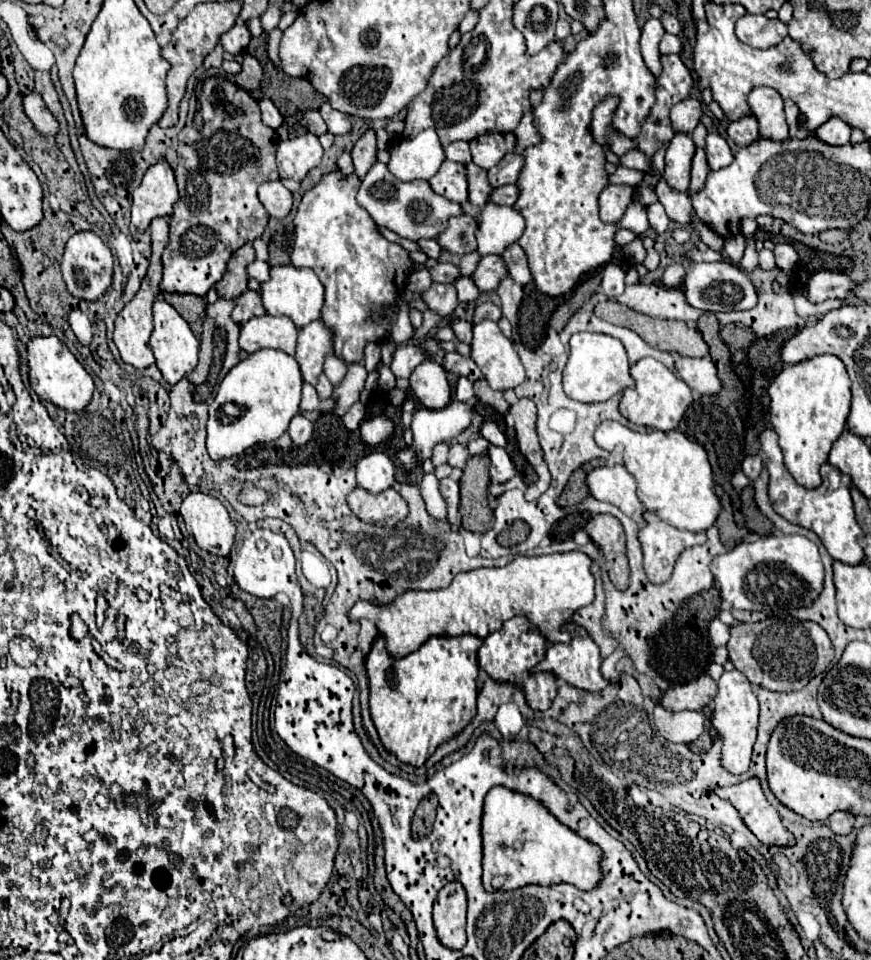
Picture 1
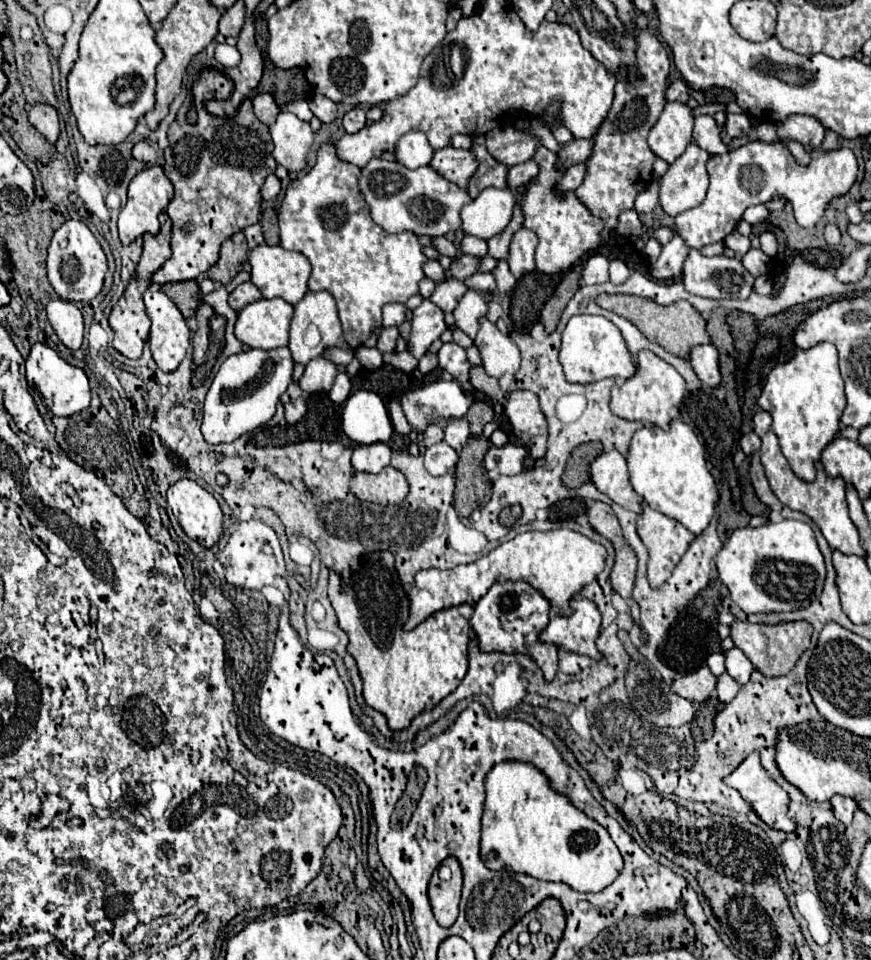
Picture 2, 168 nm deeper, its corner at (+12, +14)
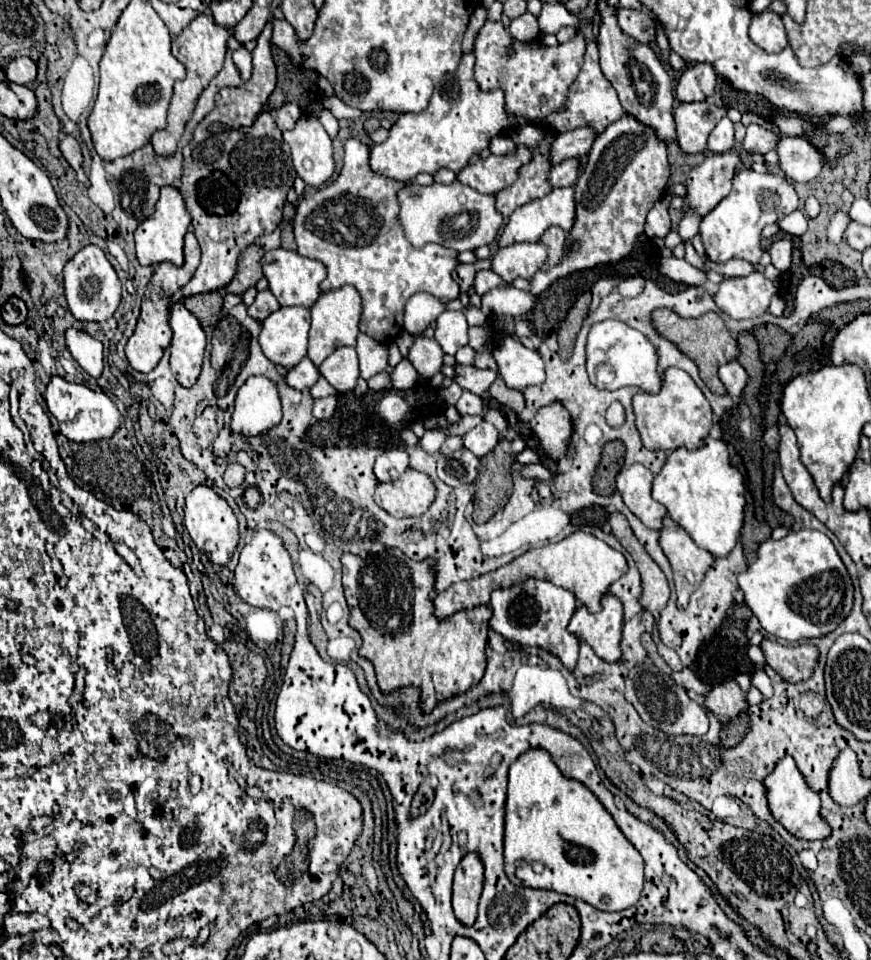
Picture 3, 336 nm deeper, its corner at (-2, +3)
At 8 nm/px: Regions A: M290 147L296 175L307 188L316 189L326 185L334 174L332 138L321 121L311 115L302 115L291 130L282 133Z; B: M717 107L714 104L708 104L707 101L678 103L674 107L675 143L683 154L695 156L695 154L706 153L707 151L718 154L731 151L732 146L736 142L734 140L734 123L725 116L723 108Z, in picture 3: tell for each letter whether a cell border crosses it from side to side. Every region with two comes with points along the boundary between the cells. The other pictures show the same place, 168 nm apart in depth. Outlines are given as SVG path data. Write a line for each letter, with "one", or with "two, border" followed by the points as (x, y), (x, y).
A: one
B: two, border (725, 116), (714, 126), (708, 135), (707, 150)

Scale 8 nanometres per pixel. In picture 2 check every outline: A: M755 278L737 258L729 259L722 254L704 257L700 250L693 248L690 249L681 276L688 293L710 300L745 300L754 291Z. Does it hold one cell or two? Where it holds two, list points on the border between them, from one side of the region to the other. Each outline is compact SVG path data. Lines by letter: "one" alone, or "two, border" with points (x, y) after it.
A: one

